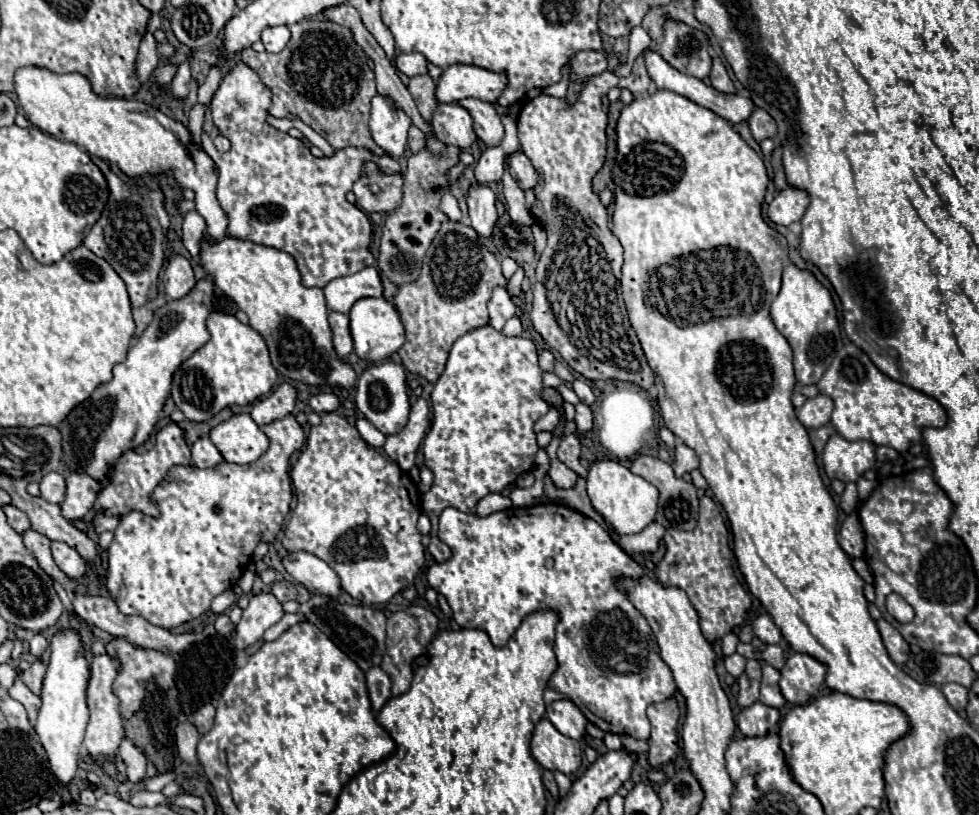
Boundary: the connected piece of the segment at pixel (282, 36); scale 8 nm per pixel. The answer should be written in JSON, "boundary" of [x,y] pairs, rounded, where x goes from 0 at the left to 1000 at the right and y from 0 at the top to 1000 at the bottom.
{"boundary":[[[278,32],[268,39],[268,52],[274,64],[286,64],[296,49],[294,32]]]}

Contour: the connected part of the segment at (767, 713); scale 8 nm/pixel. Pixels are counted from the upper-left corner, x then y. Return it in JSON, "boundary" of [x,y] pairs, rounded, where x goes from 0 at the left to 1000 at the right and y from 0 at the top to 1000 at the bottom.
{"boundary":[[[770,861],[768,866],[758,869],[752,881],[752,888],[760,903],[780,903],[782,898],[793,896],[795,886],[797,871],[778,861]]]}

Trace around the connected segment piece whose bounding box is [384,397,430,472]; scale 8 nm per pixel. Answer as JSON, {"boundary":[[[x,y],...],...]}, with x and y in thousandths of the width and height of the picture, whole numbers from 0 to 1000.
{"boundary":[[[427,488],[419,506],[421,508],[419,508],[415,525],[402,535],[396,535],[394,547],[392,547],[396,562],[402,564],[413,579],[419,579],[423,574],[425,552],[439,523],[439,501],[433,488]]]}

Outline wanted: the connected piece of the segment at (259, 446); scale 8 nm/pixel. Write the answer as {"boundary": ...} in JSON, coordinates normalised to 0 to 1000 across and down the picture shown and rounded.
{"boundary":[[[251,506],[239,508],[219,523],[215,528],[215,540],[225,552],[227,562],[239,569],[255,569],[274,550],[272,533]]]}

